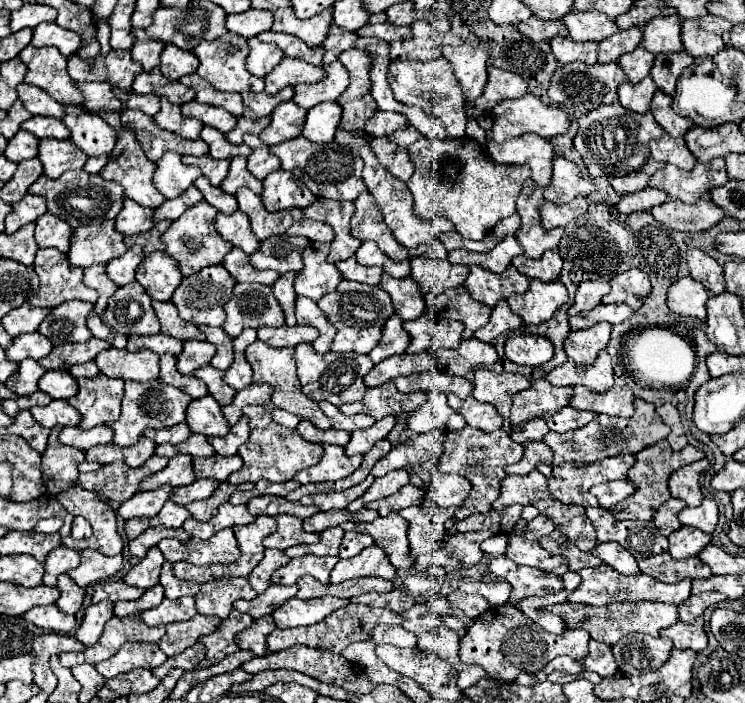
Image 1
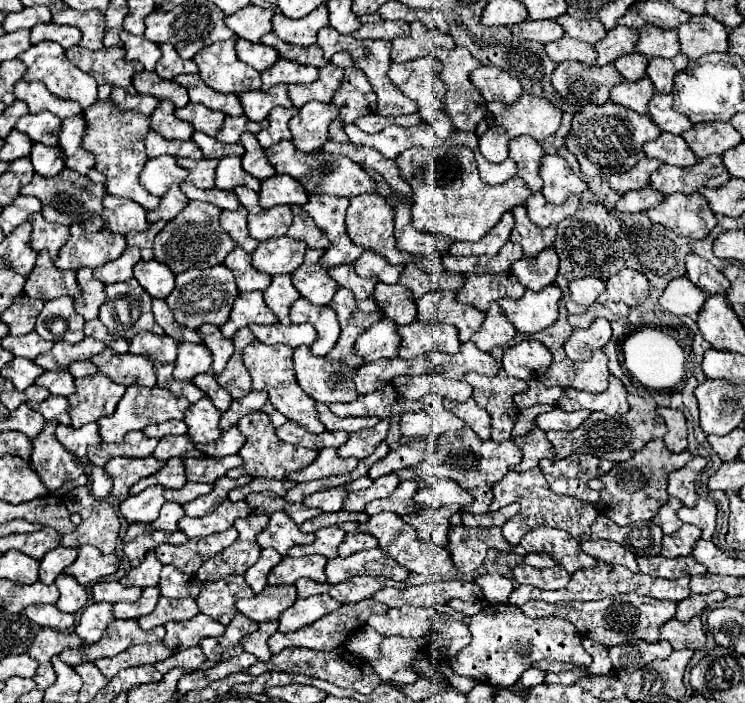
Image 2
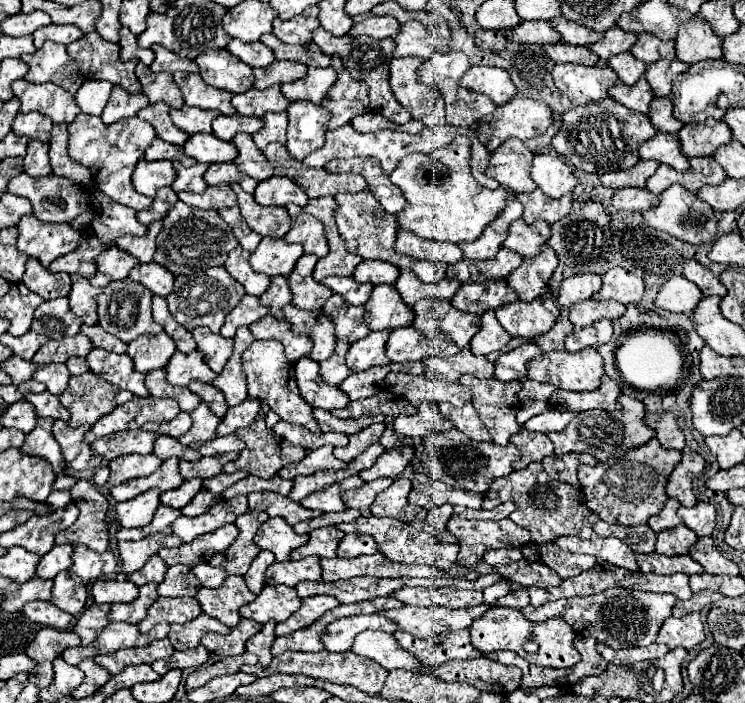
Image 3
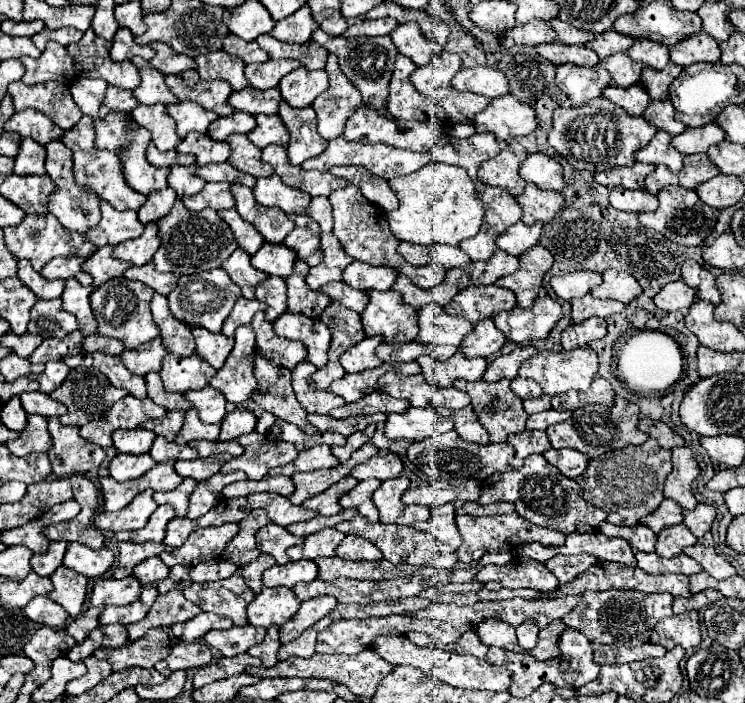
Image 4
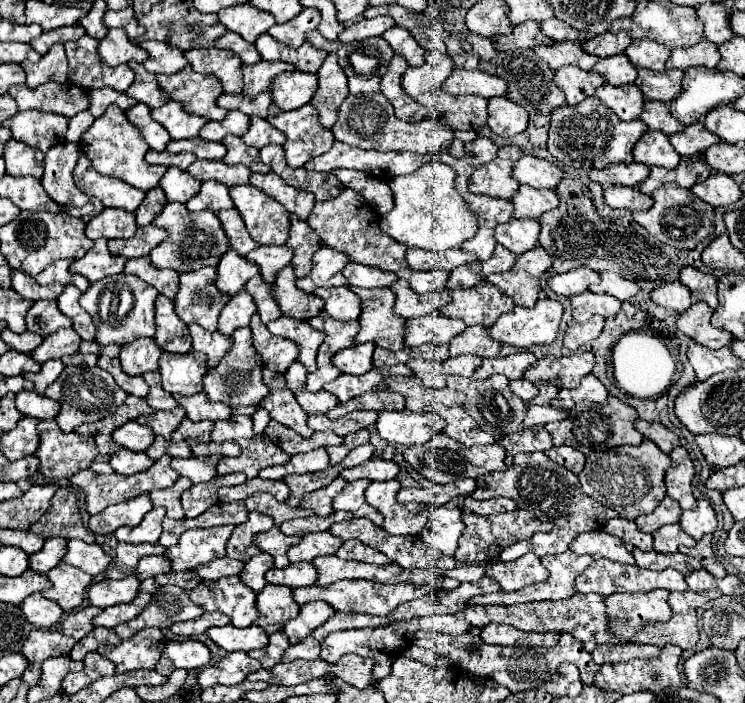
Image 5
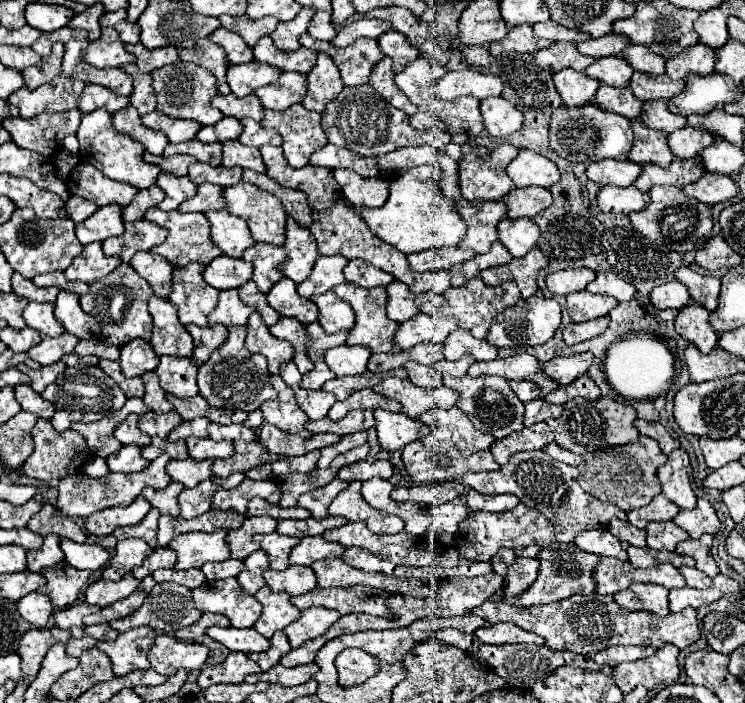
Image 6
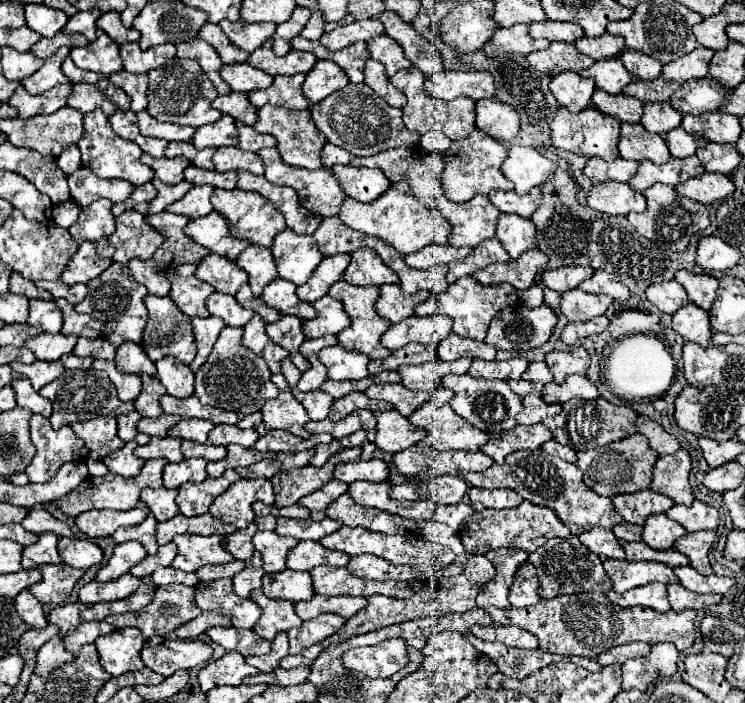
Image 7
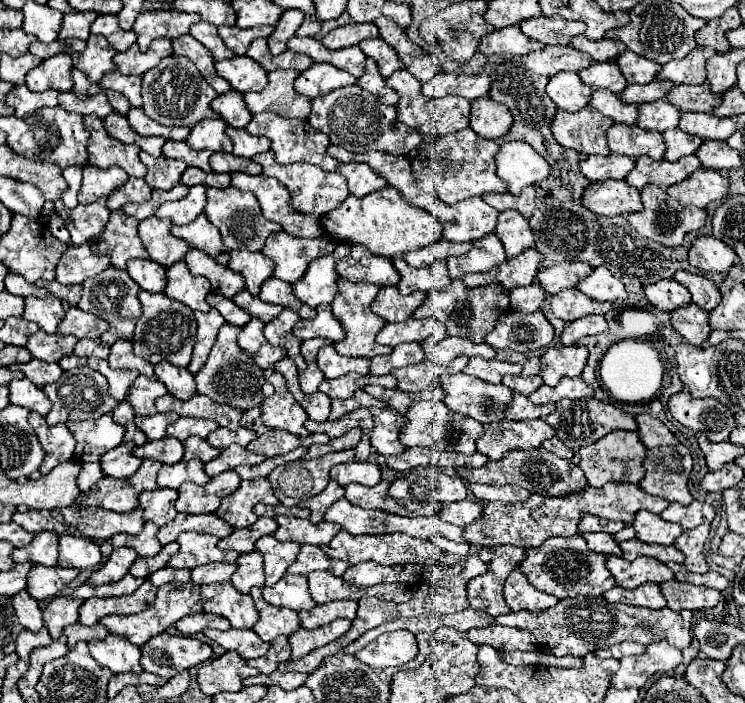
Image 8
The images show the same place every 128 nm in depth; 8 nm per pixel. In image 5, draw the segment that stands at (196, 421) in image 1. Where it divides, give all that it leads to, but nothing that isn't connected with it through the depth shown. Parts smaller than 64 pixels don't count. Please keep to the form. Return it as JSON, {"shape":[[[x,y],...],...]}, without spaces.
{"shape":[[[188,418],[182,420],[182,424],[174,430],[172,434],[172,442],[180,442],[180,440],[194,440],[194,442],[210,442],[210,432],[212,432],[214,424],[204,420],[204,422],[192,422]]]}

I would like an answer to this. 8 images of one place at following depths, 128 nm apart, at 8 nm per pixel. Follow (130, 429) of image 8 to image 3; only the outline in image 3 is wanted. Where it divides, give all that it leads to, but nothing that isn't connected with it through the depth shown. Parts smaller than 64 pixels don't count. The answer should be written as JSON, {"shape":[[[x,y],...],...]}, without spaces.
{"shape":[[[128,430],[128,432],[116,432],[112,436],[100,438],[92,444],[92,452],[102,456],[104,460],[114,460],[124,454],[150,454],[154,448],[154,440],[158,434],[144,432],[144,430]]]}

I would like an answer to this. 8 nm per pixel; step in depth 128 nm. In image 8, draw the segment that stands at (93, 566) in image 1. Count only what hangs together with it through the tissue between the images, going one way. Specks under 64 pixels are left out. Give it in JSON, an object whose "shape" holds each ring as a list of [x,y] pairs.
{"shape":[[[62,534],[58,544],[58,564],[64,568],[92,568],[100,562],[100,548],[88,538]]]}

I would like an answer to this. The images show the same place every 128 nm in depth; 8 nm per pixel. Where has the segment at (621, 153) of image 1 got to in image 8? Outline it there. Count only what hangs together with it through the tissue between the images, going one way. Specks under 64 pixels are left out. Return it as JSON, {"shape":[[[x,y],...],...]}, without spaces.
{"shape":[[[590,108],[574,114],[558,110],[552,120],[552,134],[564,148],[572,148],[580,154],[608,156],[610,148],[606,144],[606,132],[612,124],[614,120],[608,120]]]}

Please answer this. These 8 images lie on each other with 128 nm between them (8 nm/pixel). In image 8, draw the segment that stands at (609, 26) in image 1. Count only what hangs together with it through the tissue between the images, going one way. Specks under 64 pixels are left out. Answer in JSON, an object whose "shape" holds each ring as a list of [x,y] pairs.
{"shape":[[[538,16],[520,22],[520,28],[528,38],[538,40],[542,44],[570,44],[572,36],[584,34],[586,24],[564,20],[560,16],[552,16],[552,18]]]}

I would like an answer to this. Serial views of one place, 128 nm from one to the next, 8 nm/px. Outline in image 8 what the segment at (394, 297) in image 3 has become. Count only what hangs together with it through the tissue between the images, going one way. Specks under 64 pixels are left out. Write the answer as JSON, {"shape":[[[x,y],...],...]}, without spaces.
{"shape":[[[338,278],[338,294],[336,298],[332,300],[332,312],[334,316],[340,320],[340,324],[344,326],[344,340],[342,342],[336,342],[334,348],[338,354],[342,356],[362,356],[362,358],[374,358],[378,354],[388,354],[392,352],[392,348],[388,346],[380,346],[376,344],[376,334],[384,328],[386,320],[382,320],[380,316],[376,316],[372,310],[370,310],[370,304],[372,300],[376,298],[378,294],[378,286],[376,284],[368,284],[368,282],[350,282],[350,280],[344,280],[344,278]]]}

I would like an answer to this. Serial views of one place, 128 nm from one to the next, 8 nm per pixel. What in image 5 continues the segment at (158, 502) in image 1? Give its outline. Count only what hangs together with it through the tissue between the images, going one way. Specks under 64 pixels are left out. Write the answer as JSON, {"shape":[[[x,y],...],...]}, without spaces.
{"shape":[[[140,494],[138,498],[132,498],[130,502],[108,506],[104,512],[90,516],[88,526],[94,534],[110,534],[110,532],[116,532],[120,526],[134,528],[142,522],[144,514],[148,514],[152,508],[154,506],[148,494]]]}

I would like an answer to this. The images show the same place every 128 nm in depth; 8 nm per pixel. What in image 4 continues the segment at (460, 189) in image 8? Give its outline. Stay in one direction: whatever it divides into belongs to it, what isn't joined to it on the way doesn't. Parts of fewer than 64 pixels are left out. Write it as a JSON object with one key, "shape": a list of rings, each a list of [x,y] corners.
{"shape":[[[512,140],[498,156],[486,160],[480,166],[478,178],[488,186],[500,186],[500,188],[506,188],[512,196],[518,196],[520,192],[524,192],[524,186],[526,186],[526,182],[518,174],[520,164],[526,156],[528,152],[524,150],[524,146]]]}

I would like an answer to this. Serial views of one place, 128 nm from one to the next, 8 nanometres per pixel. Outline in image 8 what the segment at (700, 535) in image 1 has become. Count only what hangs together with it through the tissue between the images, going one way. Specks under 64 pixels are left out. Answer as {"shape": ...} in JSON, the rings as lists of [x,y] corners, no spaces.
{"shape":[[[640,510],[632,522],[636,530],[636,538],[648,544],[664,544],[670,546],[682,534],[682,526],[674,522],[662,520],[658,514],[648,510]]]}

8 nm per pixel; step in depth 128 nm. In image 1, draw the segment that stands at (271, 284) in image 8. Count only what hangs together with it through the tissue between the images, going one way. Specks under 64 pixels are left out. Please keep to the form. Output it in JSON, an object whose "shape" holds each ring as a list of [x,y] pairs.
{"shape":[[[310,242],[304,248],[302,252],[304,268],[296,274],[296,280],[294,280],[294,290],[298,296],[318,300],[324,294],[336,290],[336,286],[340,284],[342,280],[340,270],[326,260],[328,250],[330,250],[330,244],[324,244],[324,242]]]}

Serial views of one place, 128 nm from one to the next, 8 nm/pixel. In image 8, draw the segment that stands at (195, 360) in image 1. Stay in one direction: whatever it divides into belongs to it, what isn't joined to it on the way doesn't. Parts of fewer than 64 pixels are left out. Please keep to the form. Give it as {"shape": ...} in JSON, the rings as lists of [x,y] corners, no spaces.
{"shape":[[[160,362],[154,366],[154,372],[160,382],[166,384],[168,392],[180,400],[190,400],[196,394],[194,376],[186,368],[172,366],[168,362]]]}

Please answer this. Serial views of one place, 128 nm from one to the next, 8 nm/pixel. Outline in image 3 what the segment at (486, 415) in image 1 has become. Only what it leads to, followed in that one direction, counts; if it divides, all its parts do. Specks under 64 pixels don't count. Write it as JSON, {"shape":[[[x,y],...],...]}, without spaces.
{"shape":[[[468,402],[462,408],[450,408],[450,412],[446,414],[446,418],[450,418],[454,422],[454,426],[464,432],[468,438],[476,440],[476,442],[490,442],[490,434],[484,426],[484,422],[480,420],[476,408]]]}

